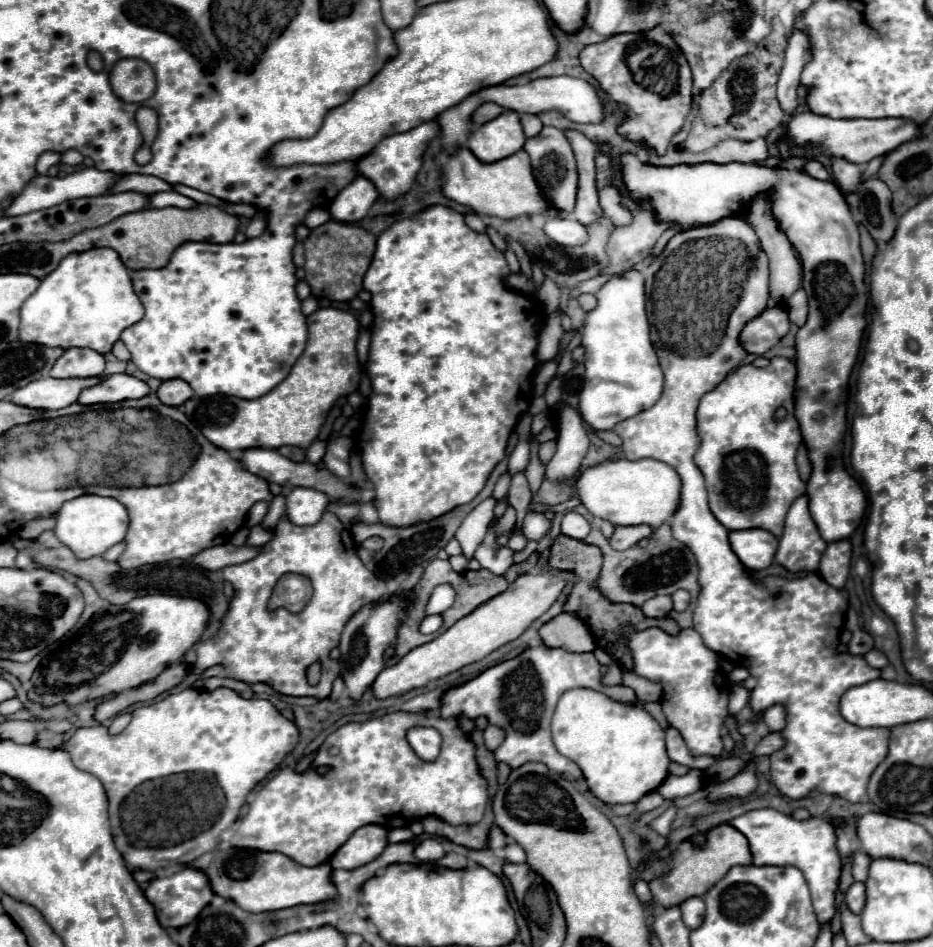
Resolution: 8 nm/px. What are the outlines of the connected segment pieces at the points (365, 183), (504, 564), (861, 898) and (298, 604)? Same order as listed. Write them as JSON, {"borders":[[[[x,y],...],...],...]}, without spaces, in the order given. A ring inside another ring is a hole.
{"borders":[[[[358,175],[358,179],[354,179],[336,195],[336,199],[330,205],[330,215],[334,221],[340,223],[362,221],[376,199],[376,187],[366,177]]],[[[488,529],[486,539],[482,541],[474,557],[480,561],[482,569],[488,569],[494,575],[504,575],[508,567],[514,563],[512,551],[508,547],[496,547],[496,535],[492,529]]],[[[852,883],[844,895],[844,903],[846,907],[852,911],[852,913],[860,913],[862,907],[864,907],[864,901],[866,901],[866,895],[864,895],[866,887],[862,883]]],[[[286,574],[278,581],[272,597],[274,607],[288,607],[298,613],[312,597],[312,585],[308,578],[298,574]]]]}

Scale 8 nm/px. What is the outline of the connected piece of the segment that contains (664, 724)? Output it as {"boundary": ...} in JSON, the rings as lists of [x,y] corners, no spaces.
{"boundary":[[[646,703],[644,707],[646,707],[646,711],[660,723],[662,729],[668,729],[668,721],[666,721],[666,717],[664,717],[664,713],[662,713],[662,705],[660,705],[660,703]]]}

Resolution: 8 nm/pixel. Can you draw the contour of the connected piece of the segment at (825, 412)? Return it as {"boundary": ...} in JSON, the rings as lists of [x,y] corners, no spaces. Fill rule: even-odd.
{"boundary":[[[624,155],[622,165],[624,183],[630,195],[646,199],[646,207],[654,207],[660,221],[678,225],[698,227],[714,223],[722,217],[740,213],[756,193],[770,191],[772,211],[782,231],[800,253],[804,267],[804,291],[808,293],[810,307],[808,321],[796,333],[794,357],[794,415],[812,463],[812,473],[806,487],[810,515],[824,541],[832,543],[848,539],[864,517],[866,495],[842,463],[842,441],[846,433],[844,391],[862,346],[868,289],[864,283],[864,259],[858,225],[854,223],[840,189],[832,181],[816,181],[814,177],[788,169],[768,169],[761,163],[650,167],[636,155]]]}

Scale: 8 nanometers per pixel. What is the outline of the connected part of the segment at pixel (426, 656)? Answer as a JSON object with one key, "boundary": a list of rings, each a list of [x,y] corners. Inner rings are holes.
{"boundary":[[[546,571],[540,575],[518,577],[514,583],[510,583],[510,587],[504,593],[500,593],[500,597],[492,597],[484,605],[478,605],[472,613],[468,613],[468,617],[462,617],[460,621],[456,621],[456,625],[446,629],[440,637],[412,649],[408,655],[400,659],[400,663],[382,669],[370,687],[374,697],[388,699],[418,687],[426,687],[434,679],[446,677],[448,673],[458,671],[464,665],[484,659],[504,643],[522,635],[524,629],[534,619],[546,613],[570,579],[572,579],[572,573],[562,573],[562,571],[554,571],[554,573]]]}

